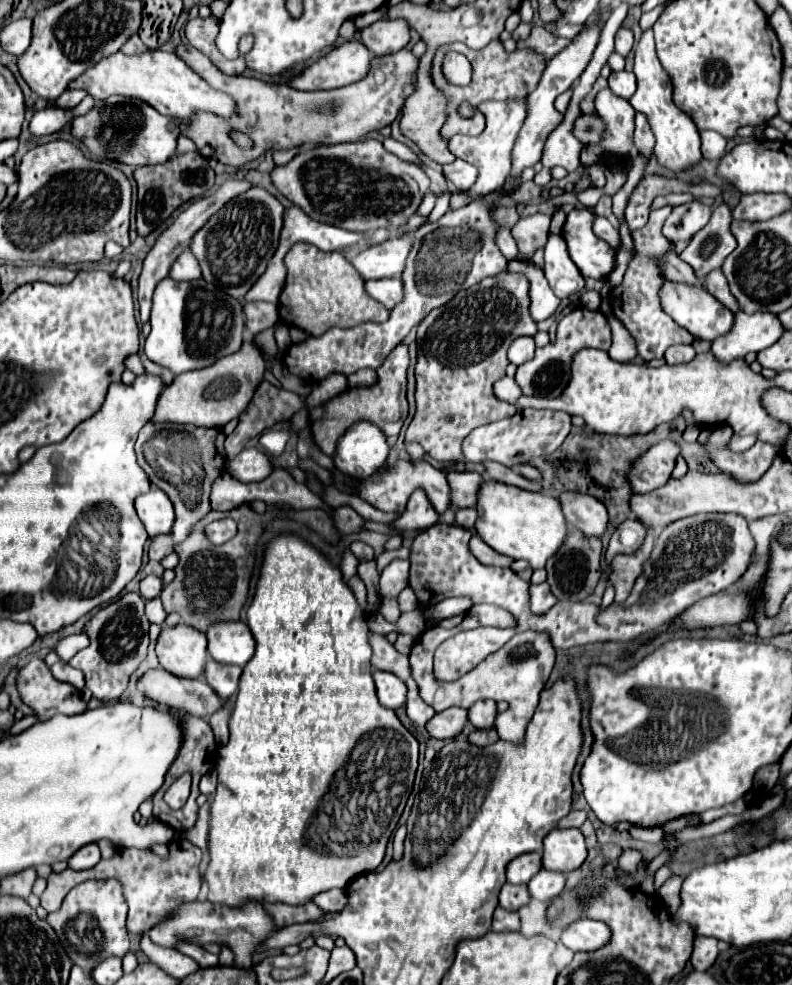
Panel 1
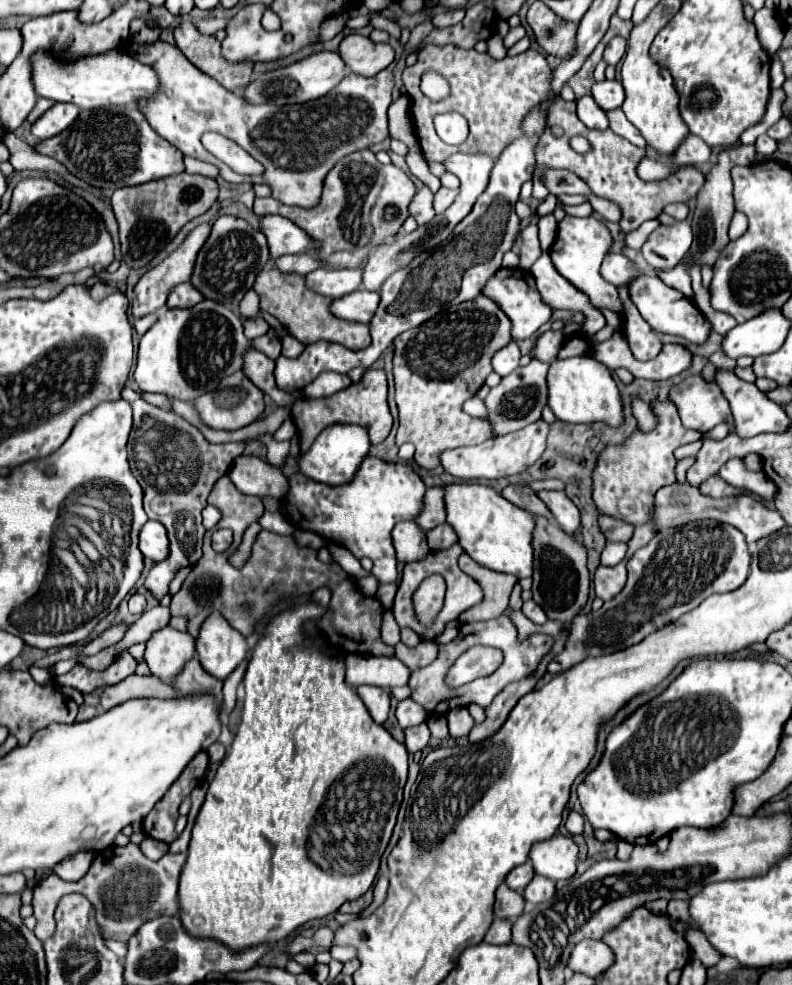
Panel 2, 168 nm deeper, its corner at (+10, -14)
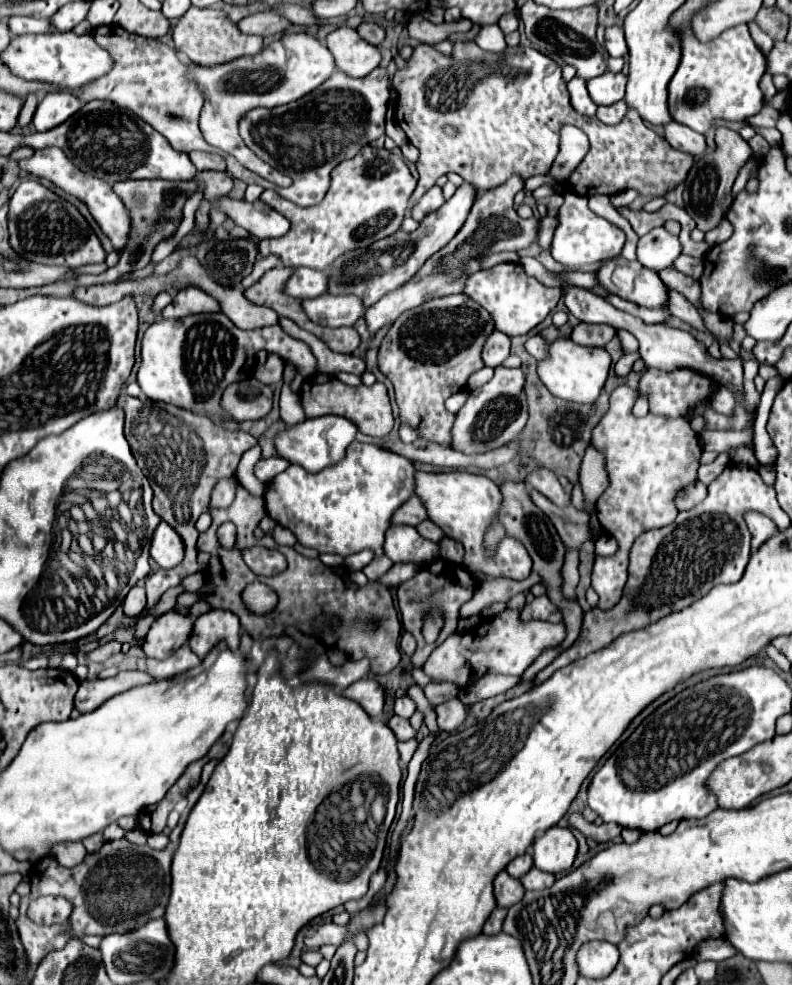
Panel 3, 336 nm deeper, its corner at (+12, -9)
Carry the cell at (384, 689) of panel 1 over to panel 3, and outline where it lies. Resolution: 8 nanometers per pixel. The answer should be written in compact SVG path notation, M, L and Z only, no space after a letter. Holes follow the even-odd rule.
M362 678L362 680L354 682L354 684L350 684L350 686L342 692L342 696L346 696L346 698L358 702L358 704L366 710L366 714L368 714L370 718L378 718L378 716L382 714L384 690L382 690L382 686L380 686L376 680L372 680L372 678Z

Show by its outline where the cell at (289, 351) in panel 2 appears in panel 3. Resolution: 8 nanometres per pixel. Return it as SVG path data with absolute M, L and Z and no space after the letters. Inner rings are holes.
M286 366L286 370L284 370L284 388L282 388L282 394L280 394L280 418L286 424L298 424L306 418L304 408L300 406L300 394L294 394L290 390L290 380L292 378L294 378L292 366Z

